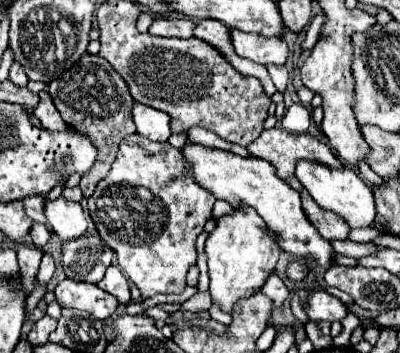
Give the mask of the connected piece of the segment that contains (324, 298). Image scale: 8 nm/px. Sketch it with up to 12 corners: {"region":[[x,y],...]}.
{"region":[[322,289],[306,291],[310,321],[342,321],[348,309]]}

